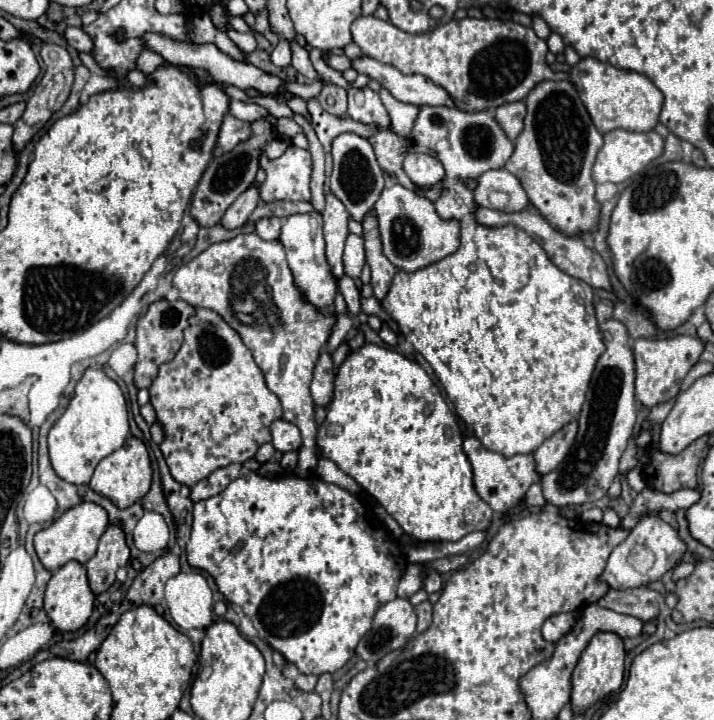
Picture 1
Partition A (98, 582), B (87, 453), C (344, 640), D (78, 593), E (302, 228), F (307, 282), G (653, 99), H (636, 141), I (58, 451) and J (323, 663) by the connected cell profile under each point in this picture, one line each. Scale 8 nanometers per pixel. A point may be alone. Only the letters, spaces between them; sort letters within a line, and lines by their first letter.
A
B I
C J
D
E F
G
H

